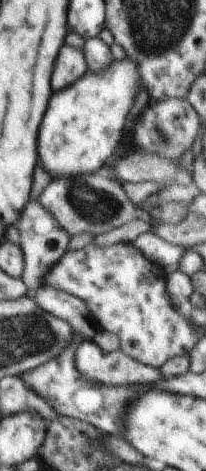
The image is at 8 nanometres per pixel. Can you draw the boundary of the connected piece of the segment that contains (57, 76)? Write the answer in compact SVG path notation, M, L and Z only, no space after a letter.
M62 45L54 71L52 71L52 89L62 89L74 85L87 72L87 61L84 52L70 45Z

